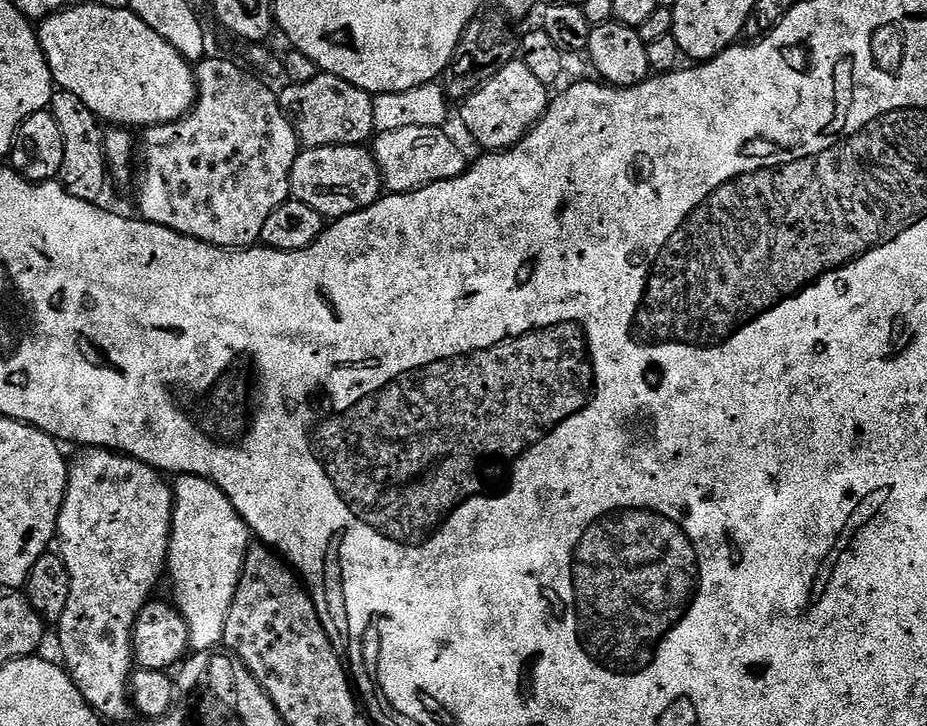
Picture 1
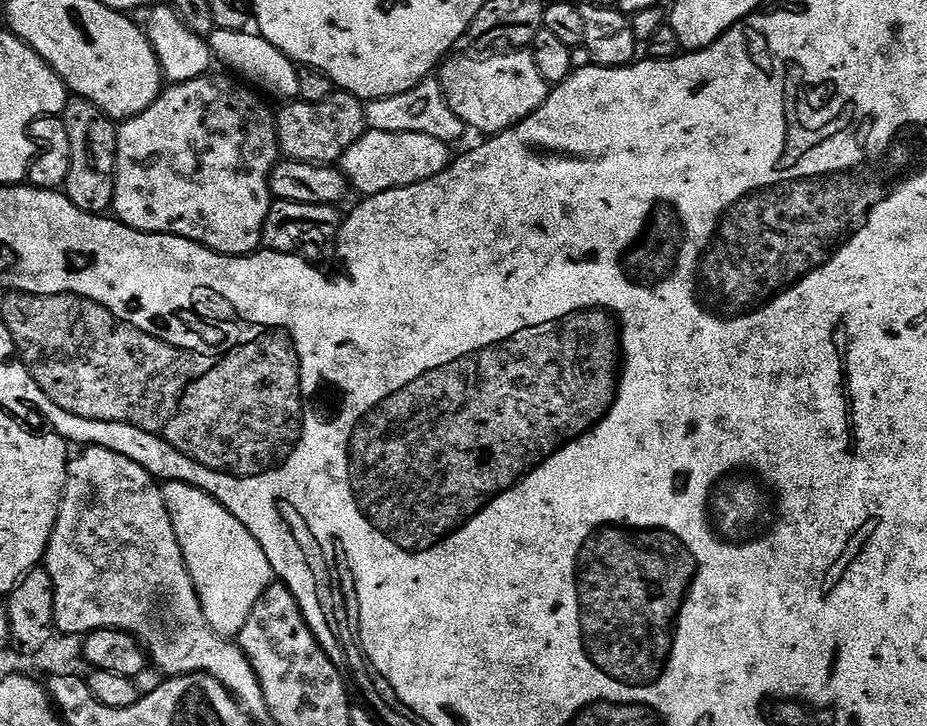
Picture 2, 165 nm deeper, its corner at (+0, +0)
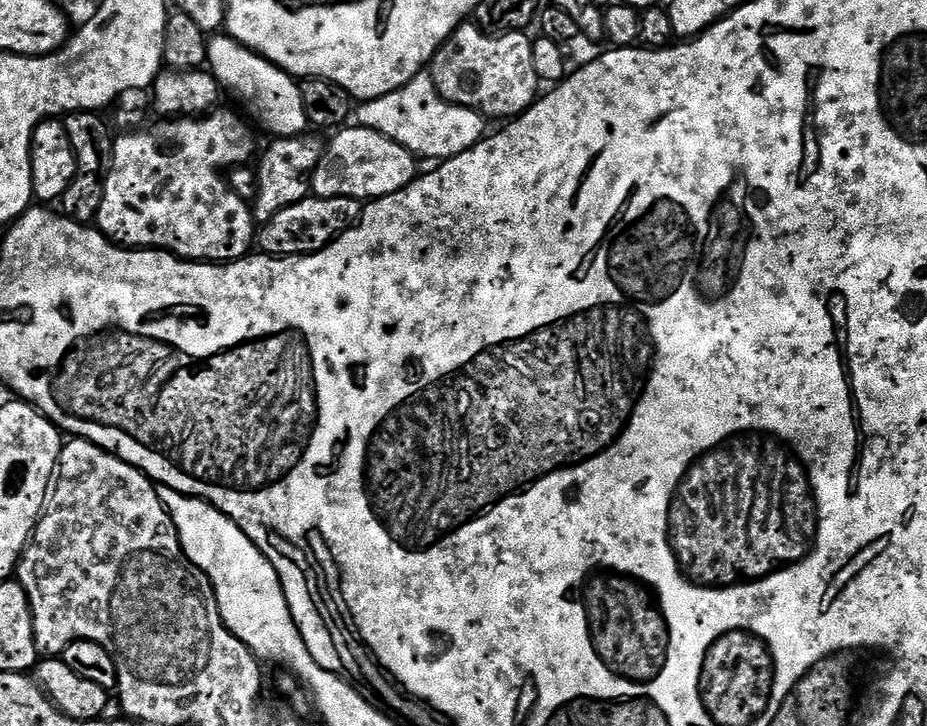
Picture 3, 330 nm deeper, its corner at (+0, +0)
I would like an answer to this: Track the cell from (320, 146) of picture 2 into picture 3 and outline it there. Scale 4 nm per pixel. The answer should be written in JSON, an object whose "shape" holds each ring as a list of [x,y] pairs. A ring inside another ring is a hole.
{"shape":[[[312,134],[303,136],[282,136],[271,141],[272,145],[261,151],[260,168],[256,173],[256,197],[254,199],[254,212],[257,217],[267,218],[278,214],[286,206],[305,199],[310,192],[309,177],[318,166],[320,156],[323,154],[326,144],[322,139],[315,140]]]}

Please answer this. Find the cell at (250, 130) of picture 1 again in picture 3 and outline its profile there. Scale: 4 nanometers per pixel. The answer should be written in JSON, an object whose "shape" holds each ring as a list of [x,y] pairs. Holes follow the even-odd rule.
{"shape":[[[225,106],[217,107],[215,110],[205,115],[198,116],[195,118],[164,118],[159,121],[161,124],[152,124],[149,126],[149,128],[142,129],[141,132],[132,132],[136,130],[128,130],[128,131],[125,131],[125,132],[128,132],[125,134],[125,136],[119,137],[117,135],[115,139],[113,139],[113,142],[112,142],[112,165],[110,166],[110,170],[108,171],[108,177],[106,178],[106,182],[104,183],[104,193],[102,194],[102,206],[98,210],[98,214],[96,215],[96,218],[94,221],[95,227],[99,228],[100,231],[103,232],[104,235],[107,236],[109,240],[125,248],[158,248],[166,252],[171,252],[172,255],[179,256],[185,260],[194,260],[197,262],[231,262],[233,260],[243,260],[245,256],[249,255],[251,248],[248,248],[248,247],[250,247],[251,244],[253,247],[254,241],[257,239],[257,236],[258,236],[258,224],[255,224],[255,222],[257,223],[257,221],[254,219],[253,209],[250,207],[249,201],[241,198],[238,195],[238,193],[236,193],[235,190],[232,189],[231,185],[229,184],[229,181],[226,179],[225,173],[223,172],[222,174],[220,173],[220,171],[222,171],[223,168],[226,168],[225,170],[232,170],[236,168],[237,166],[247,165],[249,163],[248,159],[250,159],[252,156],[252,151],[254,151],[253,156],[254,156],[254,153],[257,151],[256,140],[254,137],[252,137],[251,130],[248,129],[249,121],[245,119],[245,117],[241,115],[239,111],[237,111],[238,113],[231,112],[230,109],[224,108],[224,107]]]}

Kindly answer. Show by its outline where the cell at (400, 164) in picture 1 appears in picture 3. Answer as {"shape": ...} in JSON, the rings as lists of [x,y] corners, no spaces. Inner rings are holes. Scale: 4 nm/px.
{"shape":[[[344,126],[335,133],[331,141],[327,141],[325,150],[320,156],[318,166],[310,177],[310,188],[316,196],[349,196],[361,202],[377,200],[386,194],[394,194],[411,184],[418,175],[417,157],[410,150],[406,150],[398,142],[378,134],[378,130],[361,128],[359,126]]]}

